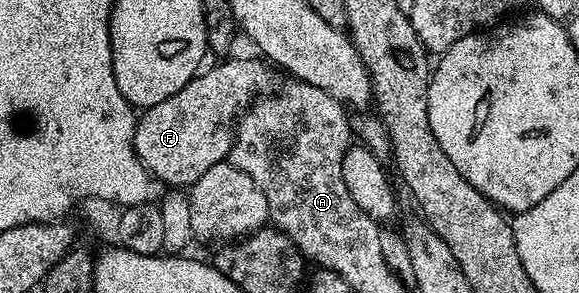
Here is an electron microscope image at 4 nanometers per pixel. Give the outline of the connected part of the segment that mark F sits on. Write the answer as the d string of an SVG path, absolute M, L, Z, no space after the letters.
M235 57L216 61L219 63L212 70L204 69L196 74L181 92L173 92L169 100L146 107L138 115L135 154L151 177L162 182L164 187L190 188L213 168L213 164L228 161L231 143L235 141L237 119L266 84L269 68L263 60Z

